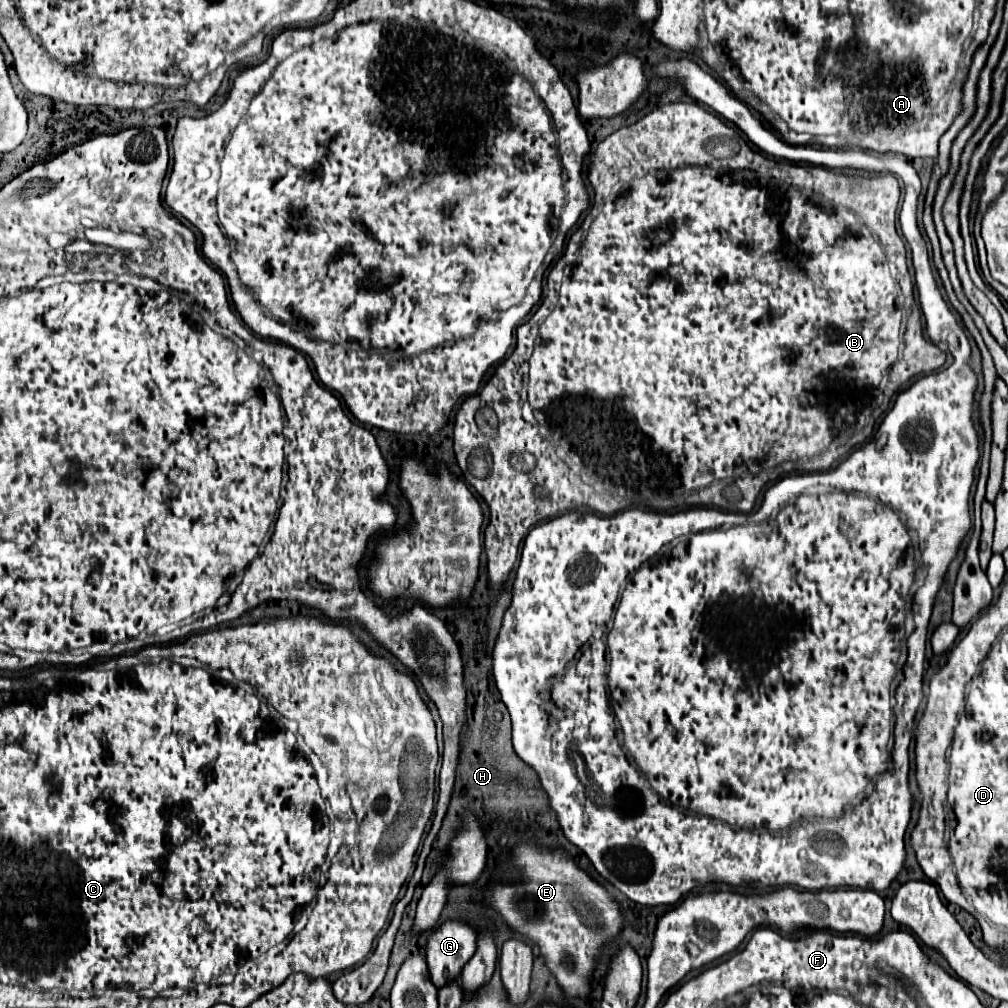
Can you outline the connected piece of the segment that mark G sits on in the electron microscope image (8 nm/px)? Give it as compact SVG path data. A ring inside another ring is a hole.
M446 920L432 930L426 942L426 962L434 986L442 988L446 980L454 980L454 976L460 974L462 964L474 954L474 948L476 930L464 920Z

